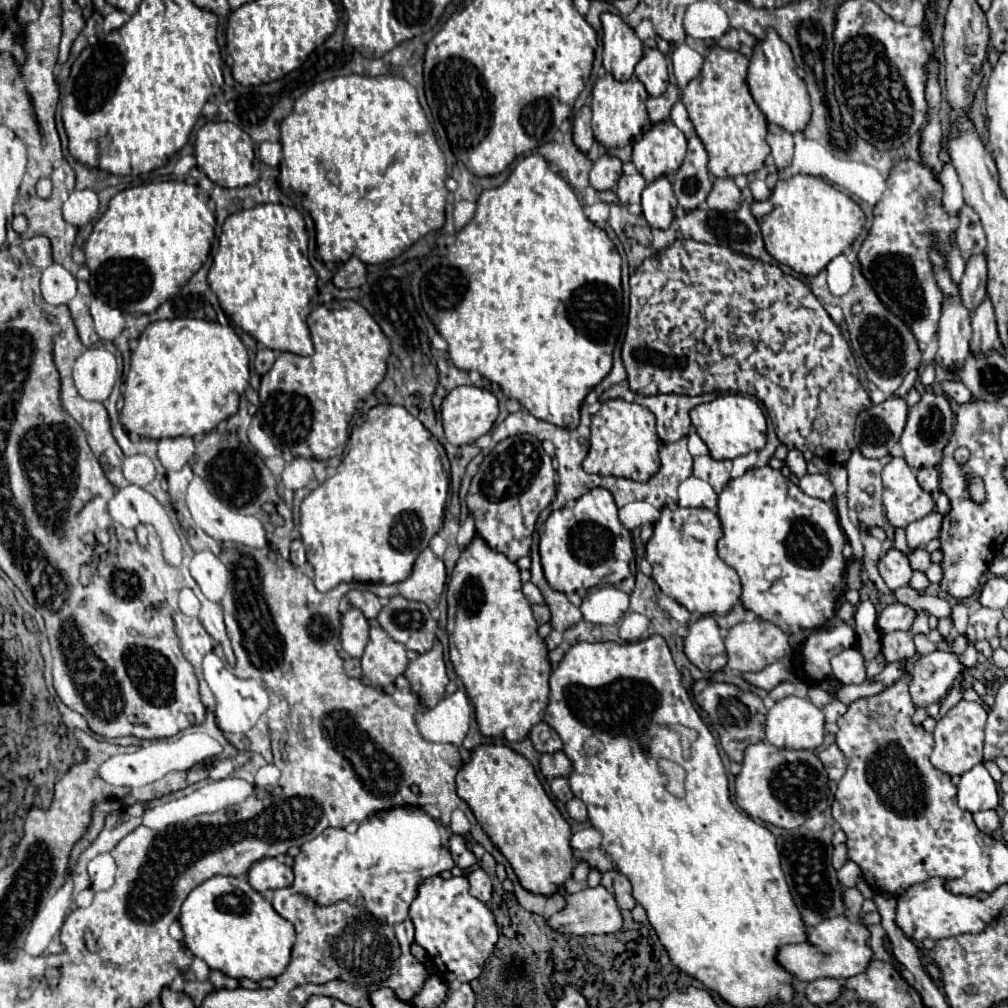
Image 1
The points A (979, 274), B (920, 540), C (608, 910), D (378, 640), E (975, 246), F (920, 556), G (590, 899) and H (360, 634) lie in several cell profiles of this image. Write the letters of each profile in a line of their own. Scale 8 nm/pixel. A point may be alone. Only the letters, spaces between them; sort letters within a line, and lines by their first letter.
A
B
C G
D
E
F
H

